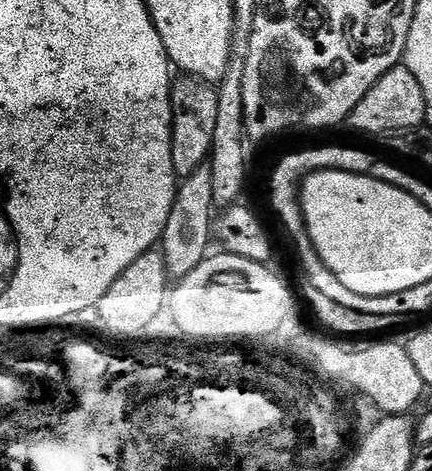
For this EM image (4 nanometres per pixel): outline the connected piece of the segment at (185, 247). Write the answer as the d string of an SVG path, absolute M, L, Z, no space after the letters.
M210 165L202 166L193 172L192 176L182 179L178 185L173 208L165 224L165 232L159 241L167 274L172 281L177 282L184 278L208 257L209 244L211 245L213 240L214 203Z

